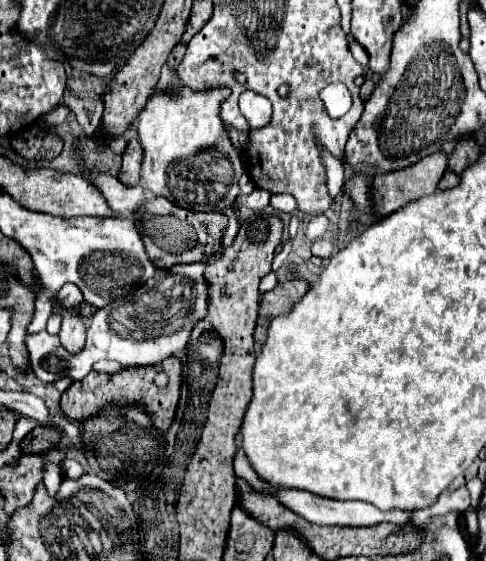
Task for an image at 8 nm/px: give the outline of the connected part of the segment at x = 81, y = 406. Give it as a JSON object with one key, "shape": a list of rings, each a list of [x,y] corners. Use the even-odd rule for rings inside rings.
{"shape":[[[167,358],[165,362],[161,362],[159,366],[145,366],[145,368],[127,368],[121,370],[119,374],[99,374],[99,372],[91,372],[89,376],[85,376],[81,382],[73,382],[71,388],[67,392],[63,392],[61,398],[61,410],[71,418],[71,420],[87,420],[91,414],[97,414],[101,410],[101,406],[105,402],[119,402],[121,406],[127,404],[141,404],[149,410],[151,418],[155,420],[157,428],[161,432],[167,432],[167,428],[171,426],[173,418],[175,418],[175,408],[177,408],[177,400],[179,400],[179,386],[181,384],[181,362],[179,358]],[[157,370],[165,372],[169,376],[169,384],[165,388],[157,388],[155,384],[155,376]]]}

